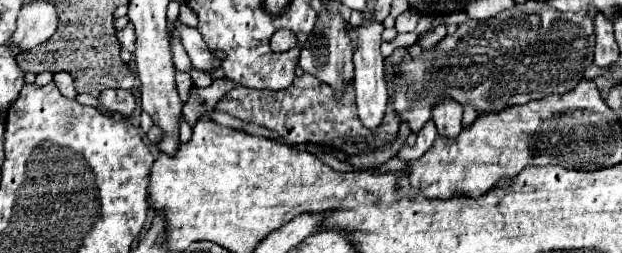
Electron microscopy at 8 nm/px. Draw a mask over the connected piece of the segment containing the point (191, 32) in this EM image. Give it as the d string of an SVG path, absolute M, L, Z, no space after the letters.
M179 19L171 21L171 29L179 35L179 41L181 41L181 45L185 47L185 51L187 51L193 67L211 73L211 71L215 69L215 65L213 65L213 55L211 55L211 51L207 49L201 33L199 33L197 29L181 23Z

